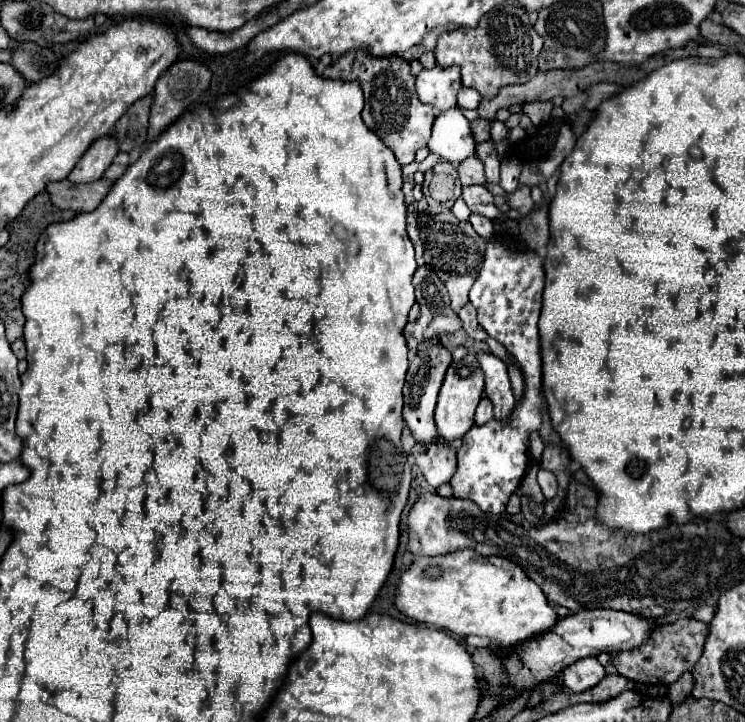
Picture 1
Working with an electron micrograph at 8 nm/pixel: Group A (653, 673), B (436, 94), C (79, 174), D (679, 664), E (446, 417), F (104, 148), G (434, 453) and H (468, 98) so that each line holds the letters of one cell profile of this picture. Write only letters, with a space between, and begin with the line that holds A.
A D
B
C F
E
G
H

